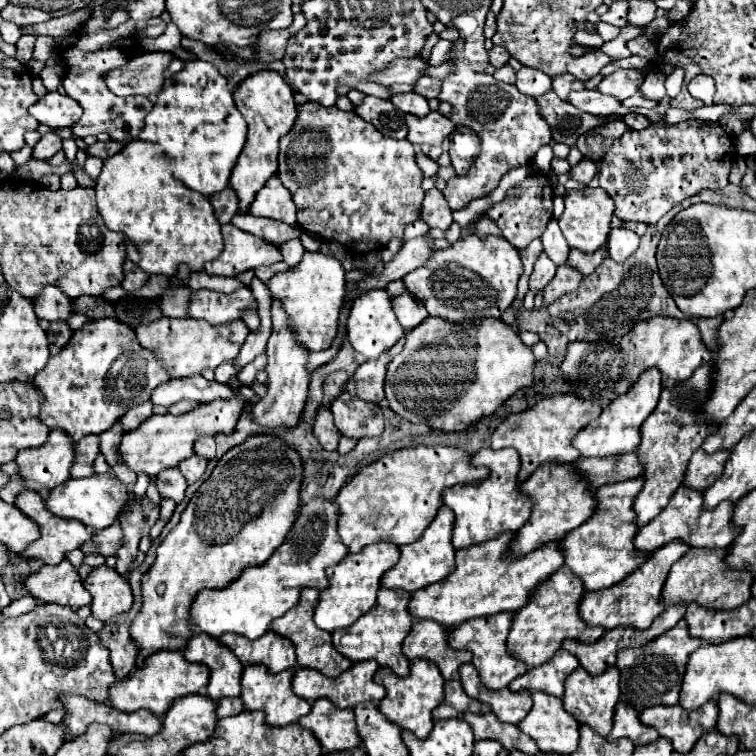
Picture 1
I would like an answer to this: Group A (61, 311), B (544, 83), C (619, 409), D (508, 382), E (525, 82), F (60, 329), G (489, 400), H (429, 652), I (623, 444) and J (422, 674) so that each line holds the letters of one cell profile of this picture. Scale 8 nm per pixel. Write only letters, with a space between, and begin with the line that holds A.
A
B E
C I
D G
F
H
J

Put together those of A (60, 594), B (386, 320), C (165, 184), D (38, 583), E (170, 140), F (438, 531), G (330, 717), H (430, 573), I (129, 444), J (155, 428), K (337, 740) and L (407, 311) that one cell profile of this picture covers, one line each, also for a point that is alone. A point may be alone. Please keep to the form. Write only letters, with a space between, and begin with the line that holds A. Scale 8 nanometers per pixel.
A D
B
C
E
F H
G K
I J
L

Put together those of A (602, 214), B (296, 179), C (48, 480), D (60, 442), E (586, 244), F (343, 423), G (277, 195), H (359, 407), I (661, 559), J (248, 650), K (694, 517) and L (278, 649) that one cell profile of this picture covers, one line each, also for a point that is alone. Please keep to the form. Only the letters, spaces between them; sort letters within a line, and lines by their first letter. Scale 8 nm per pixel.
A E
B
C D
F H
G
I
J L
K

